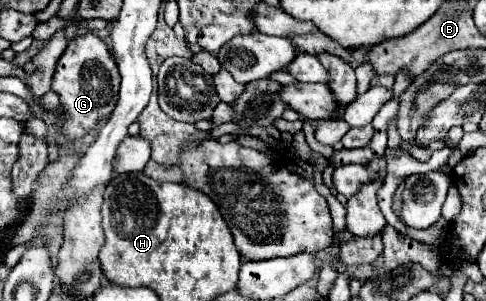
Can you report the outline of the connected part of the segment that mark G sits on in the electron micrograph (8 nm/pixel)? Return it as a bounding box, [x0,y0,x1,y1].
[51,34,121,142]

